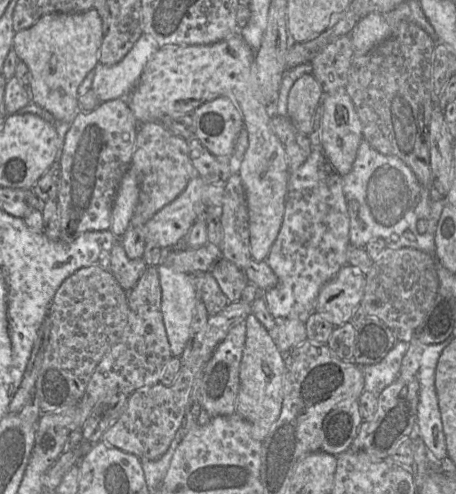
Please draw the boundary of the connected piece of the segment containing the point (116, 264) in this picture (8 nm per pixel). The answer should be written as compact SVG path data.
M120 241L114 243L100 263L113 274L120 287L129 292L148 267L143 258L129 259Z

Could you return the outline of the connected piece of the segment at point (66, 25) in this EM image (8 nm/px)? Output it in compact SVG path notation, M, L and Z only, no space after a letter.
M96 10L51 13L31 27L14 34L12 49L31 73L30 102L48 111L56 120L72 123L77 114L78 87L99 63L103 40L102 22Z

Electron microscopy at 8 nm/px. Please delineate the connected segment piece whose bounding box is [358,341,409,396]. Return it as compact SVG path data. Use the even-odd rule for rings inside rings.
M397 341L394 347L375 365L358 365L364 375L364 390L378 396L399 375L409 342Z

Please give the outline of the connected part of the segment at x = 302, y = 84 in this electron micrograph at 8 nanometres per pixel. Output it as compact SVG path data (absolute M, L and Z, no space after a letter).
M312 73L304 74L294 82L288 95L287 110L298 132L309 135L312 119L323 96L321 85Z

